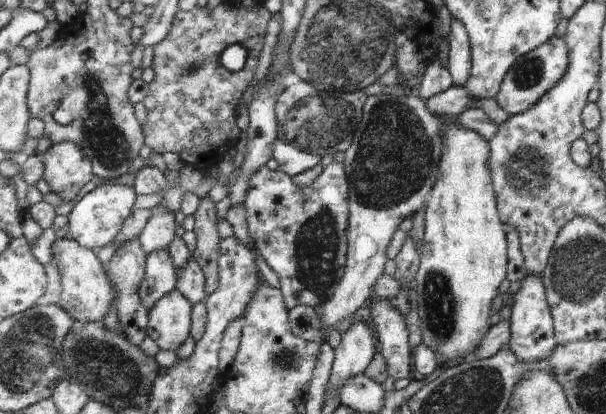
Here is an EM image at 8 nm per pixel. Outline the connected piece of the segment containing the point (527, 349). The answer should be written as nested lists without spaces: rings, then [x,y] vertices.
[[[527,272],[521,280],[520,289],[512,294],[512,298],[508,315],[510,338],[507,342],[511,351],[522,361],[536,362],[551,355],[558,344],[555,339],[550,307],[545,297],[543,279]]]

